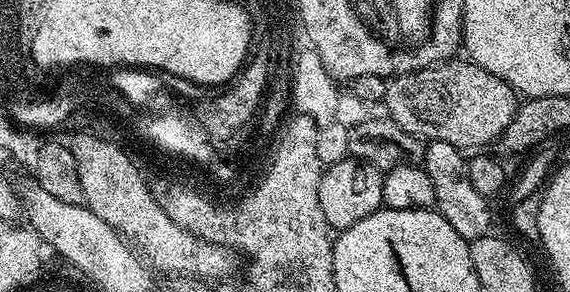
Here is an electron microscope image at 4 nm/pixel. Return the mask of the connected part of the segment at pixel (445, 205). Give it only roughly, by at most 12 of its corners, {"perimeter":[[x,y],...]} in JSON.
{"perimeter":[[426,145],[436,212],[469,243],[491,232],[491,202],[463,150]]}

